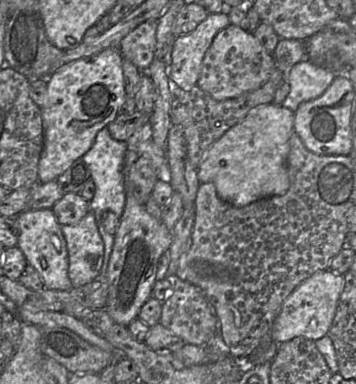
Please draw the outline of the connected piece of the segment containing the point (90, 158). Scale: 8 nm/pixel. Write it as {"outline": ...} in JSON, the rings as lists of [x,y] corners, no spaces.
{"outline":[[[103,128],[96,134],[92,147],[81,158],[88,165],[91,178],[95,184],[95,194],[89,202],[89,208],[95,215],[96,224],[104,242],[104,259],[99,274],[104,274],[105,276],[107,276],[109,260],[114,246],[114,236],[109,234],[104,228],[103,214],[107,211],[111,211],[121,217],[124,211],[126,190],[123,165],[126,151],[126,142],[113,139],[108,129]]]}

